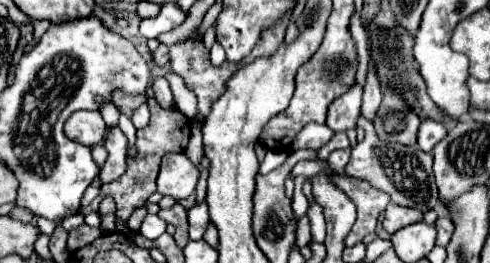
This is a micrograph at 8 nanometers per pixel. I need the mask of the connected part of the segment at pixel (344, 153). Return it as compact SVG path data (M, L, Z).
M334 150L330 156L328 156L328 166L334 174L338 176L344 176L344 166L348 164L348 158L350 158L350 150Z

